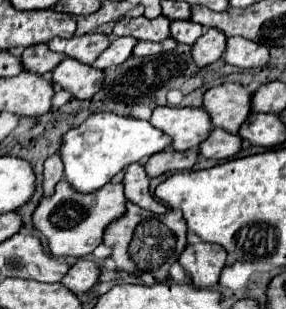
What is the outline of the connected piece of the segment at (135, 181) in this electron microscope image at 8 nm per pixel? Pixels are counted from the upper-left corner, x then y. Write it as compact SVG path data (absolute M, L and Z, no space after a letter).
M131 164L125 172L125 196L129 202L145 208L145 210L151 210L155 214L165 214L167 208L155 198L151 196L149 192L149 176L147 172L143 170L141 164Z

